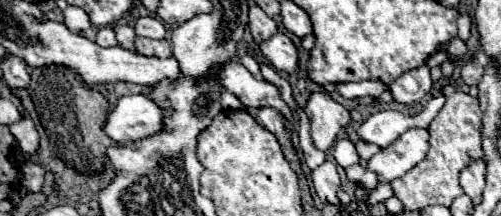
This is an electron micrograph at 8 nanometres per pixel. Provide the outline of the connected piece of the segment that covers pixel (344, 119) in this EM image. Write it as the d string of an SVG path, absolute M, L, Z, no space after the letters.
M323 92L311 94L305 114L311 120L311 140L321 152L327 152L333 146L339 130L351 122L349 112Z

